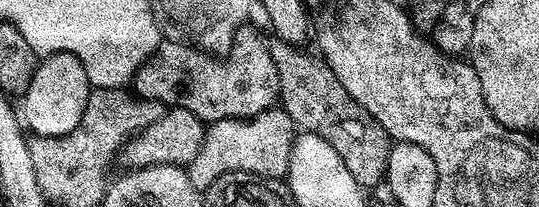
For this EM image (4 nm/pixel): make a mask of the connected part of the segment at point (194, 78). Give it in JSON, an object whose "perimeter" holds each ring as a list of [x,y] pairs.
{"perimeter":[[[242,26],[238,28],[235,38],[233,39],[233,45],[229,47],[228,53],[224,58],[218,58],[216,55],[210,54],[200,48],[194,48],[191,44],[180,44],[177,40],[162,39],[160,46],[141,63],[139,70],[133,75],[131,81],[132,91],[138,96],[165,105],[166,109],[182,108],[183,110],[191,110],[191,114],[195,114],[203,122],[212,122],[215,120],[249,120],[253,116],[258,116],[260,112],[266,112],[268,108],[272,108],[278,103],[281,94],[279,90],[279,74],[275,70],[275,62],[269,53],[269,45],[266,37],[261,37],[255,29],[249,27],[250,26]]]}

